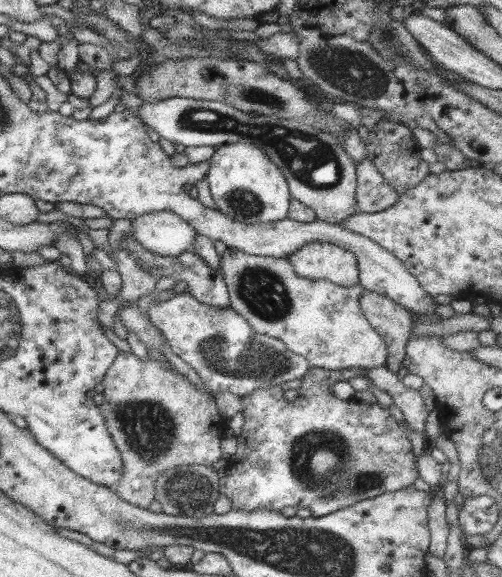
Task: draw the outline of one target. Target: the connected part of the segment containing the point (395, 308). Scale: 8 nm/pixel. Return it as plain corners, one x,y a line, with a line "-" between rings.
367,291
361,292
360,307
371,326
387,343
386,368
397,372
405,357
405,344
411,337
416,316
389,298

